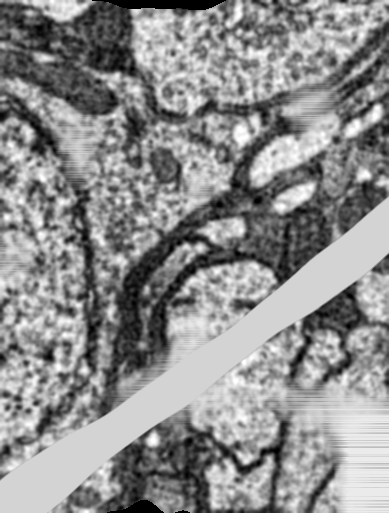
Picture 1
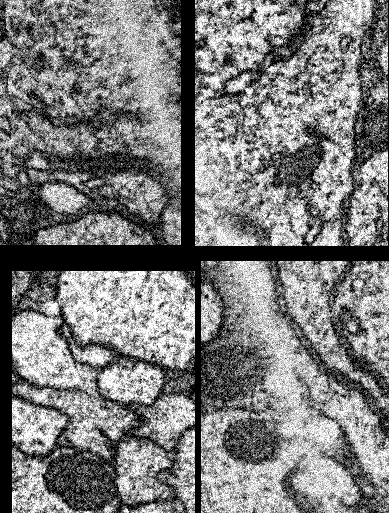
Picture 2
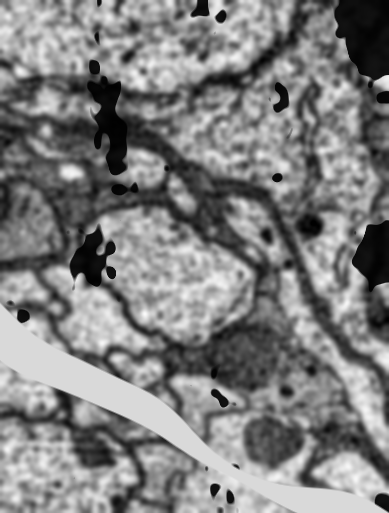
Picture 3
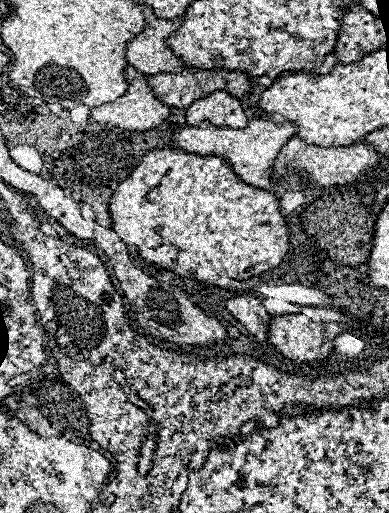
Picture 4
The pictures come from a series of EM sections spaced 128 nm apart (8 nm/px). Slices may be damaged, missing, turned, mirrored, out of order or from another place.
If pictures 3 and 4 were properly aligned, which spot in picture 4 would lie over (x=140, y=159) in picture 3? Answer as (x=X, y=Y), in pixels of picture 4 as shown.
(x=286, y=327)

